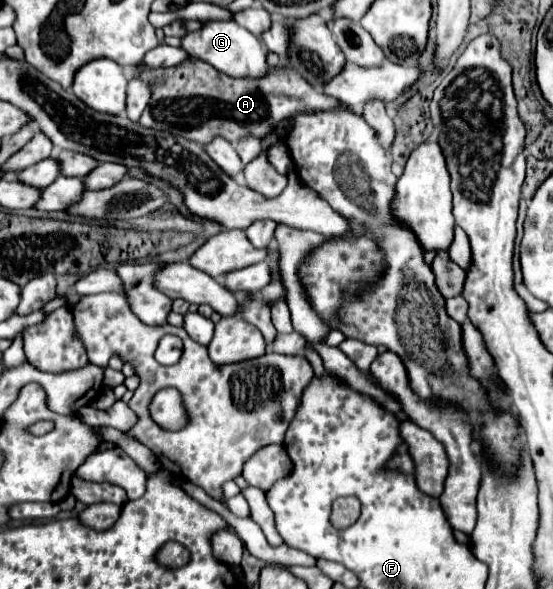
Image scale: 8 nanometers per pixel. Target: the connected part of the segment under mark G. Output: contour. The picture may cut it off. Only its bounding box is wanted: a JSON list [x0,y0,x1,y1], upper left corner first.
[181,21,269,79]

